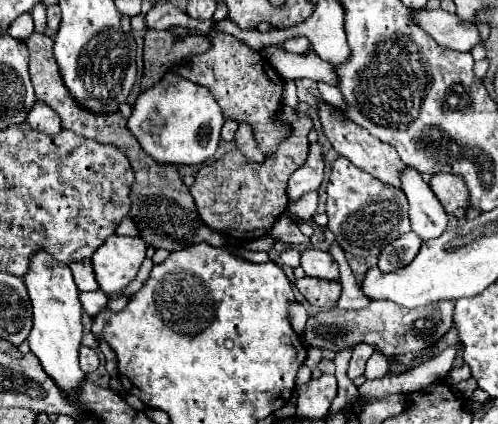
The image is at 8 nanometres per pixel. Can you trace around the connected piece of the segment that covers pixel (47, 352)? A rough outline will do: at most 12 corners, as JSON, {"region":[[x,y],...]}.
{"region":[[40,251],[24,283],[34,307],[30,349],[70,401],[82,305],[66,263]]}

